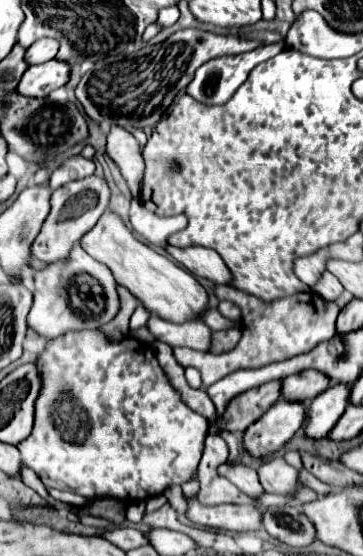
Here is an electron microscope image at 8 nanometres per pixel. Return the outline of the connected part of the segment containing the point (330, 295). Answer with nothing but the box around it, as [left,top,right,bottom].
[313,271,343,300]

